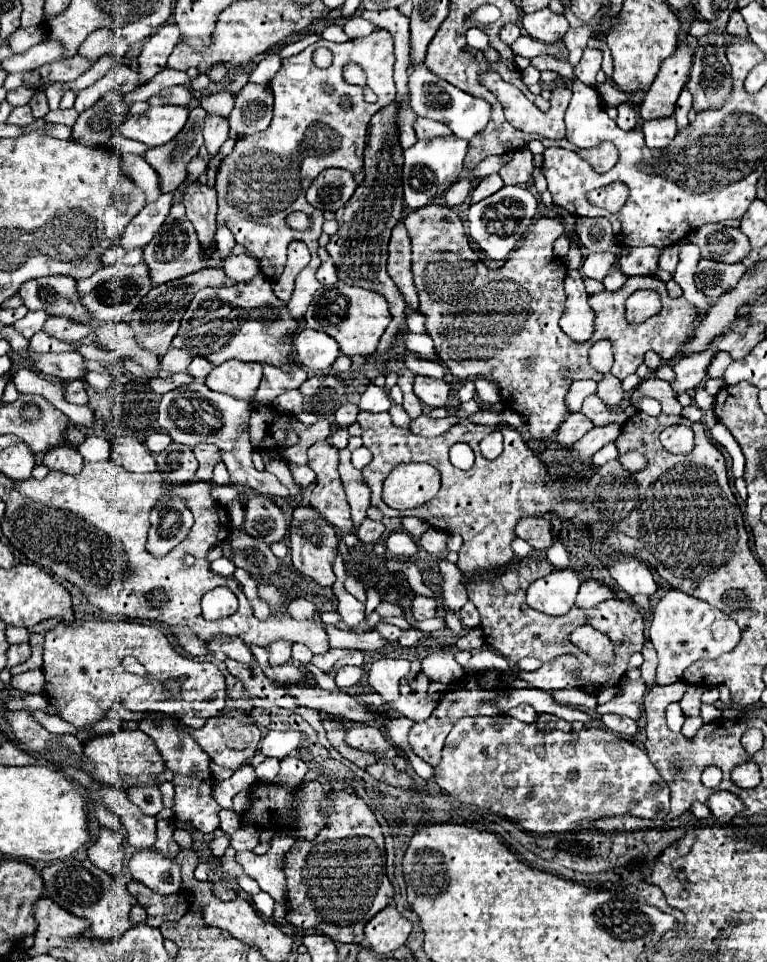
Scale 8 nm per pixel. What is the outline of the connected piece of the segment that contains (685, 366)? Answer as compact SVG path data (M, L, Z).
M719 339L709 345L709 349L705 349L703 353L695 353L691 357L683 357L679 359L679 363L673 367L675 371L675 379L671 383L675 393L685 393L689 389L695 389L707 375L707 365L713 359L713 353L717 351L717 343Z

